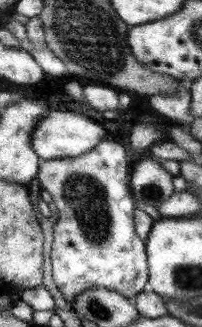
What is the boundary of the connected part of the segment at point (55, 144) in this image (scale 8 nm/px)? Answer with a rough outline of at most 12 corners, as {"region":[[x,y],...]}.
{"region":[[73,111],[42,114],[32,144],[43,161],[78,157],[108,136]]}

